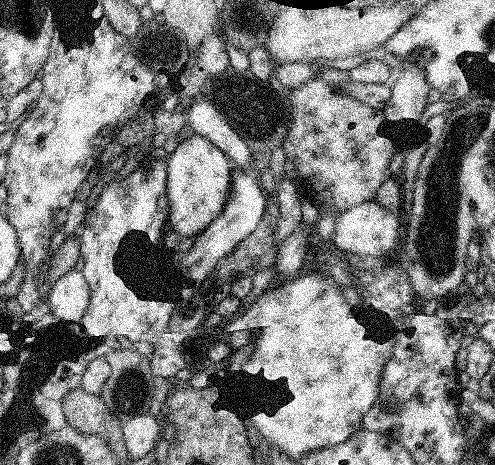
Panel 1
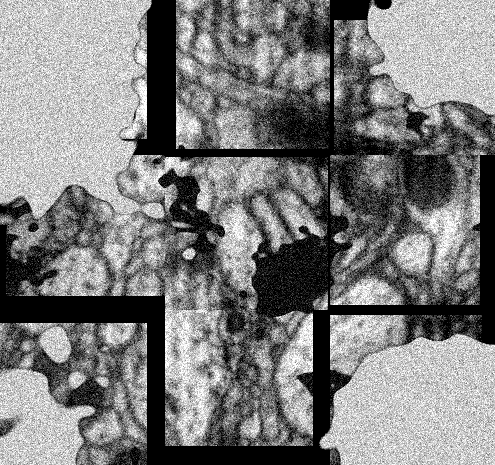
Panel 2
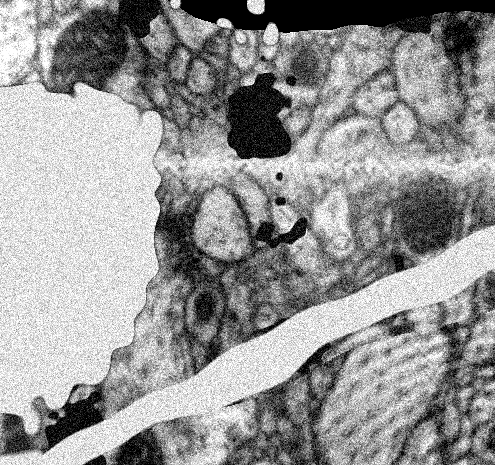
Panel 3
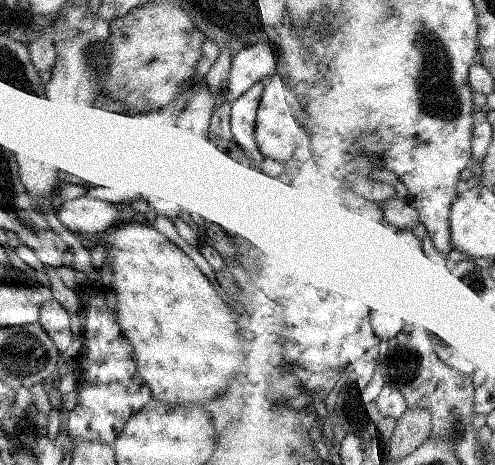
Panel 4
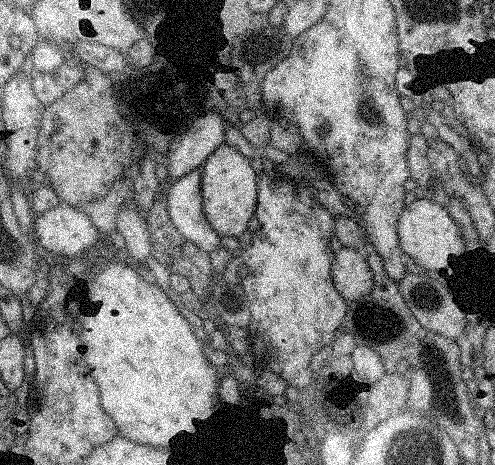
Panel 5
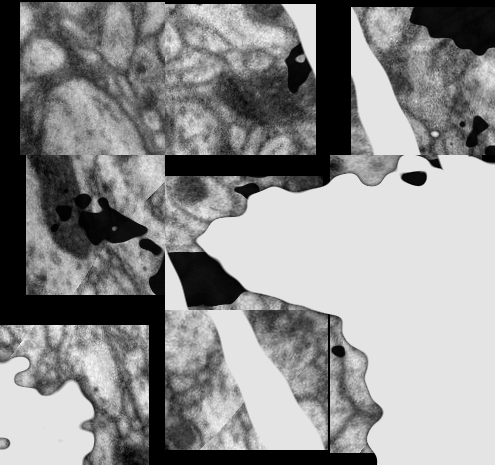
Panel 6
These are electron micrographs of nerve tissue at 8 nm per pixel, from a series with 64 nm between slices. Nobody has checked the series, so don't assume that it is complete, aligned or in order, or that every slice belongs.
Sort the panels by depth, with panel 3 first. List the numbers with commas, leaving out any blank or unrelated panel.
3, 2, 6, 4, 5, 1

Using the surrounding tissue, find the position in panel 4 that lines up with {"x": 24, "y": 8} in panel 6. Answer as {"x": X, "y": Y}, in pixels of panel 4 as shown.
{"x": 45, "y": 178}

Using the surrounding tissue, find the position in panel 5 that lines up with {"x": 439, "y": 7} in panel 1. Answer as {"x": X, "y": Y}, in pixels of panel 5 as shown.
{"x": 0, "y": 3}

